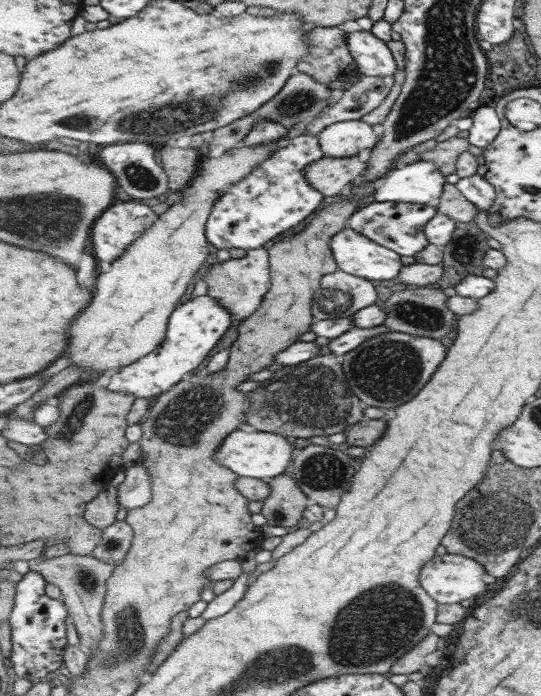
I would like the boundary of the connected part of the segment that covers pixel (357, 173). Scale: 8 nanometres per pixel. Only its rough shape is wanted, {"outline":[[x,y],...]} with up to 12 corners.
{"outline":[[359,156],[323,157],[305,167],[306,179],[327,199],[365,174]]}

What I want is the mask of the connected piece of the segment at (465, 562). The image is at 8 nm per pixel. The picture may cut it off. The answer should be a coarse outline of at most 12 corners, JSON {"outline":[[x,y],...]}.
{"outline":[[448,552],[420,580],[437,603],[485,594],[481,562]]}

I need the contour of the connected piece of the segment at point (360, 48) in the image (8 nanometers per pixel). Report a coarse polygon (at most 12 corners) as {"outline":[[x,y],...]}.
{"outline":[[372,31],[348,34],[365,76],[393,76],[399,65]]}

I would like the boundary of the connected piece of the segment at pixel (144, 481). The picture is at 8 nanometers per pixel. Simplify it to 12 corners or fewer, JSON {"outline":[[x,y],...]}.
{"outline":[[140,459],[118,486],[118,507],[153,500],[151,474]]}

